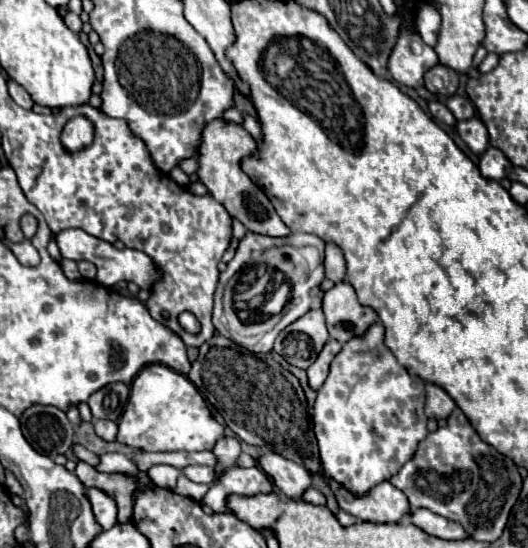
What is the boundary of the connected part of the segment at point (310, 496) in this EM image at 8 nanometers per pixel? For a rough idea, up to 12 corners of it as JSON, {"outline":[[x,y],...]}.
{"outline":[[315,487],[305,491],[303,501],[313,505],[325,505],[325,495]]}

